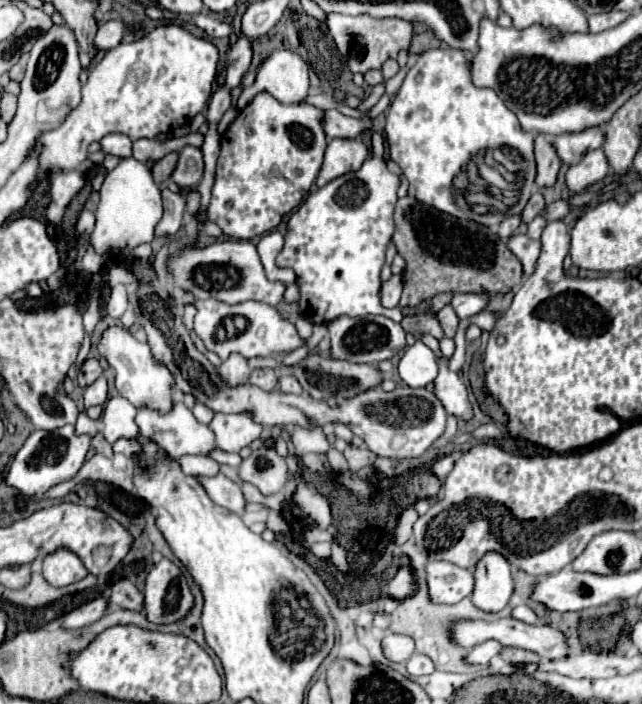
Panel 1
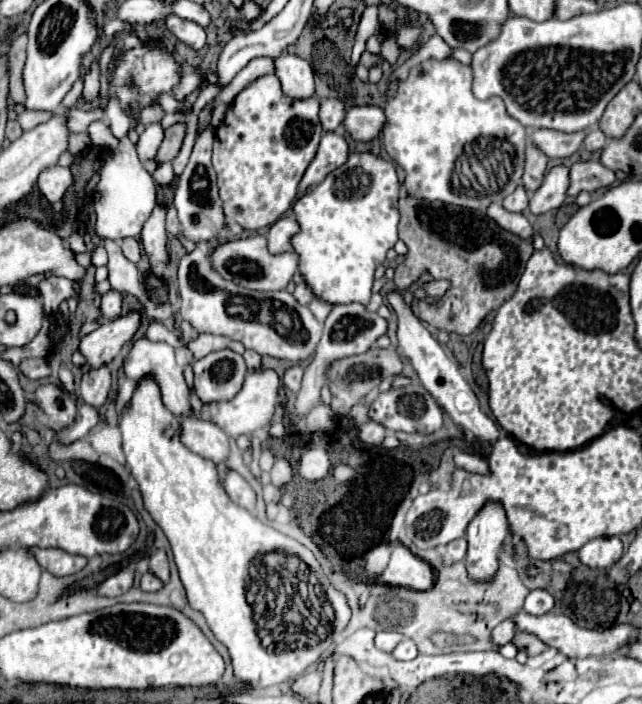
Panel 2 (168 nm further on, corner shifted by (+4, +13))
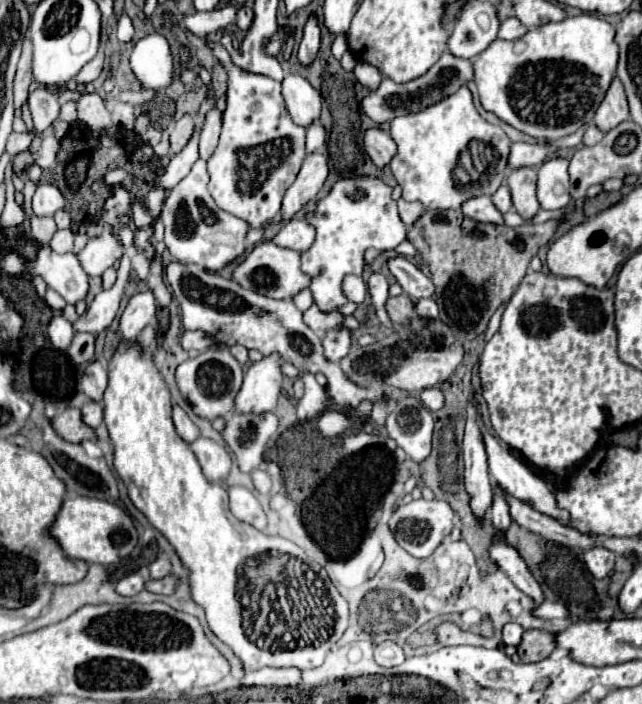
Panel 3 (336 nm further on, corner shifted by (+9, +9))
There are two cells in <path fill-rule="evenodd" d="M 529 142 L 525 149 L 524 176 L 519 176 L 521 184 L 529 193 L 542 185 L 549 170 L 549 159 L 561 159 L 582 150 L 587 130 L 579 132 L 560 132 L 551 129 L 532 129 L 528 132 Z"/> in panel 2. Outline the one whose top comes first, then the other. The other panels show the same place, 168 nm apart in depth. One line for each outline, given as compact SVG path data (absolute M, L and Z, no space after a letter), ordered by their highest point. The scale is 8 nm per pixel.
M532 129L528 135L529 141L538 146L549 159L561 159L582 150L587 130L566 133L551 129Z
M529 141L525 149L525 163L521 168L524 168L524 176L519 176L521 184L529 193L535 192L542 185L545 174L549 170L549 158Z

